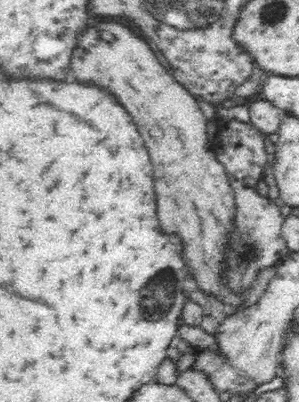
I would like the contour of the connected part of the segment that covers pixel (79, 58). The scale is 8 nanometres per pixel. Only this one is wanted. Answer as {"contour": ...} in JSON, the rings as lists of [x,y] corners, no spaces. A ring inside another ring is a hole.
{"contour":[[[115,21],[98,22],[94,26],[86,27],[84,32],[77,36],[70,70],[82,83],[90,82],[98,87],[108,88],[108,91],[116,94],[116,99],[122,103],[124,110],[132,114],[154,164],[154,192],[158,200],[160,228],[164,232],[178,232],[184,240],[184,260],[189,274],[189,286],[210,293],[212,297],[218,297],[224,305],[228,304],[238,312],[246,293],[232,292],[221,280],[227,265],[224,261],[224,250],[228,248],[224,246],[226,234],[232,230],[232,218],[236,212],[235,196],[224,165],[214,158],[214,140],[208,140],[207,119],[194,95],[166,71],[158,61],[158,53],[142,36],[137,36],[130,28]],[[174,154],[182,154],[190,160],[170,160]]]}

